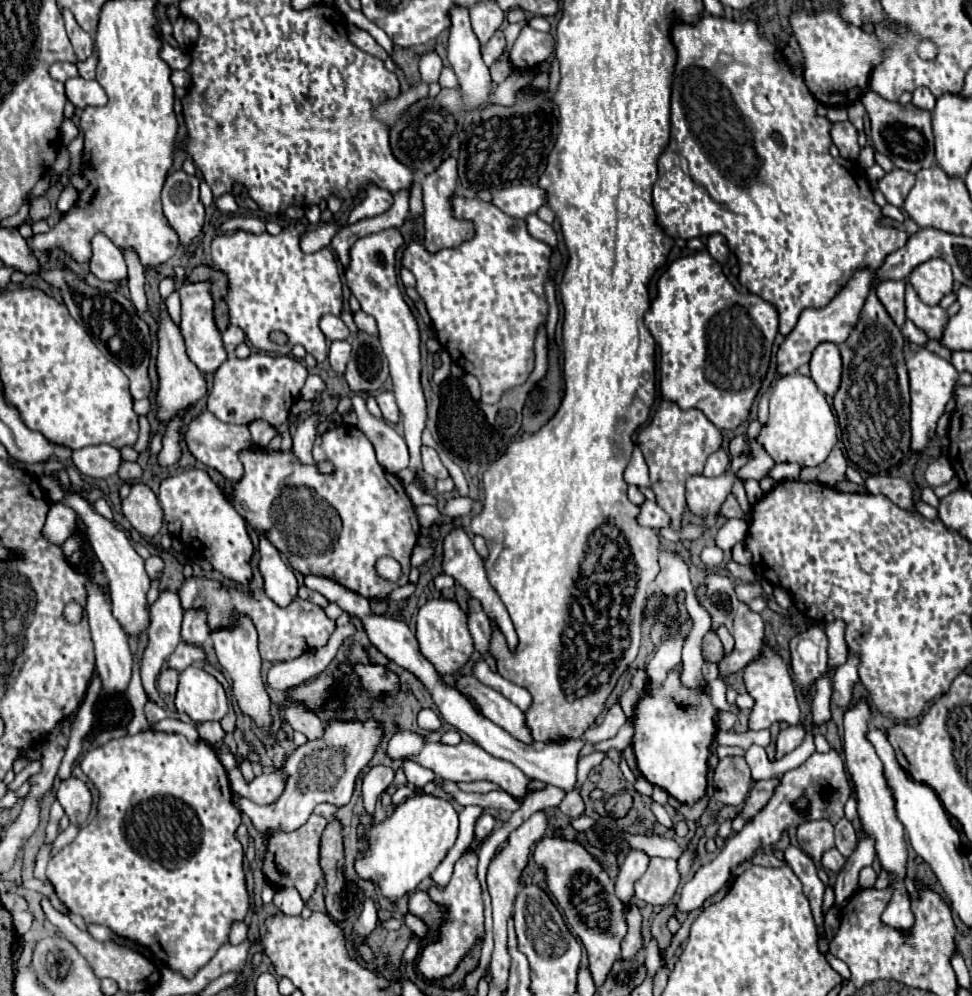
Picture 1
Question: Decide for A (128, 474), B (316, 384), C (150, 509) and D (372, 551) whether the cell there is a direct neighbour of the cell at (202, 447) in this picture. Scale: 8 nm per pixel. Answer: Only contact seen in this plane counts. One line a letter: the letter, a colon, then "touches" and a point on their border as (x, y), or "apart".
A: apart
B: apart
C: apart
D: touches (242, 464)

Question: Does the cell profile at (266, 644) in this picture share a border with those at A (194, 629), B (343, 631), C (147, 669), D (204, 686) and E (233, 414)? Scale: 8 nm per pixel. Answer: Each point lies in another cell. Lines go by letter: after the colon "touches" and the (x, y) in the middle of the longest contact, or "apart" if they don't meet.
A: touches (206, 613)
B: touches (307, 650)
C: touches (180, 601)
D: apart
E: apart

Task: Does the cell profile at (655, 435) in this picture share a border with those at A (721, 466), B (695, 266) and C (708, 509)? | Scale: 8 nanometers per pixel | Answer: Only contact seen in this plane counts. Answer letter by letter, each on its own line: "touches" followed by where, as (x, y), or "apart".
A: touches (708, 457)
B: touches (696, 409)
C: touches (685, 489)

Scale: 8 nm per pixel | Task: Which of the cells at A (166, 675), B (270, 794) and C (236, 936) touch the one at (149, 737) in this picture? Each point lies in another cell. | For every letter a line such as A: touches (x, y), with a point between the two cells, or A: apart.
A: apart
B: touches (229, 782)
C: touches (229, 927)

